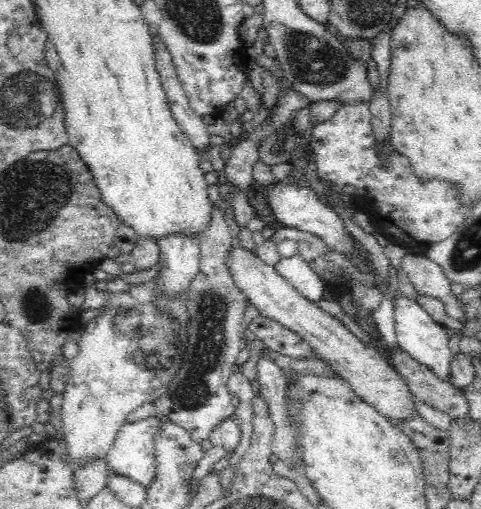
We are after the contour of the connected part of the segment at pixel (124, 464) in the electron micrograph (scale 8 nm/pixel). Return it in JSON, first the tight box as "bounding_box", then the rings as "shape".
{"bounding_box":[106,417,161,487],"shape":[[[148,417],[135,422],[125,422],[118,431],[111,451],[107,455],[106,465],[119,475],[129,476],[133,481],[147,487],[155,479],[156,451],[153,447],[153,435],[161,429],[157,417]]]}

